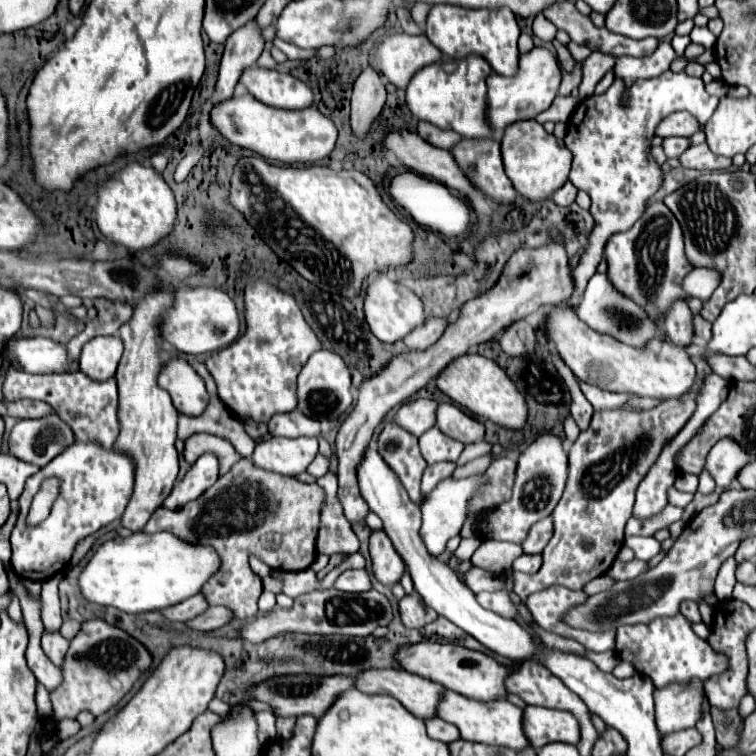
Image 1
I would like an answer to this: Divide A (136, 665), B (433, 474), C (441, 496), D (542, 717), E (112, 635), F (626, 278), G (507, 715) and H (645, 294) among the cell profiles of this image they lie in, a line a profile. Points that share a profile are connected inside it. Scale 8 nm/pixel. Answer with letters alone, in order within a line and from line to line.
A E
B
C
D
F H
G

